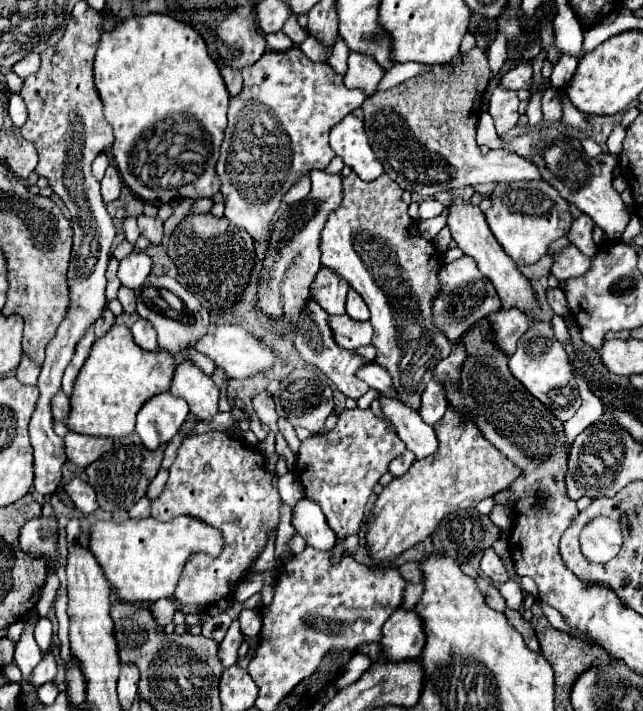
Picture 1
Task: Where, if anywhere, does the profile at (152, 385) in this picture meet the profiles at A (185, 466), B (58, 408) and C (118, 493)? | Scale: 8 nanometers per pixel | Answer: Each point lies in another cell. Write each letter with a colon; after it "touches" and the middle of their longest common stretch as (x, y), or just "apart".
A: apart
B: touches (69, 411)
C: touches (124, 436)

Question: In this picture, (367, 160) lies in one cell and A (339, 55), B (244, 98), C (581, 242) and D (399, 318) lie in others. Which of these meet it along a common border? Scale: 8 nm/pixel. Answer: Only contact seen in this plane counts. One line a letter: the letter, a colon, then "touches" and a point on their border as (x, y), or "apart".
A: apart
B: touches (333, 126)
C: apart
D: touches (363, 179)

